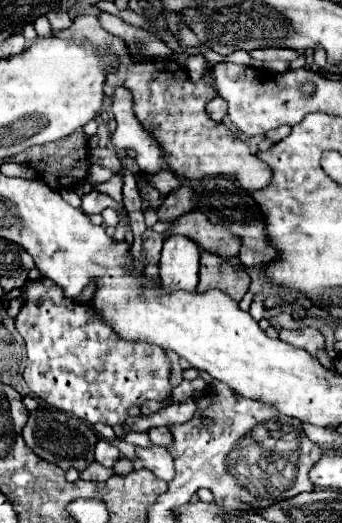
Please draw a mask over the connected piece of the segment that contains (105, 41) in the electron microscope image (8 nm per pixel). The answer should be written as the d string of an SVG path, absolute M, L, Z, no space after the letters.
M76 16L76 18L74 18L74 24L72 24L68 30L62 30L58 36L60 36L60 38L66 38L66 40L82 40L82 38L88 38L88 40L92 40L92 44L96 44L102 52L112 50L112 52L116 52L118 56L124 52L124 40L108 34L108 32L98 24L96 16Z

